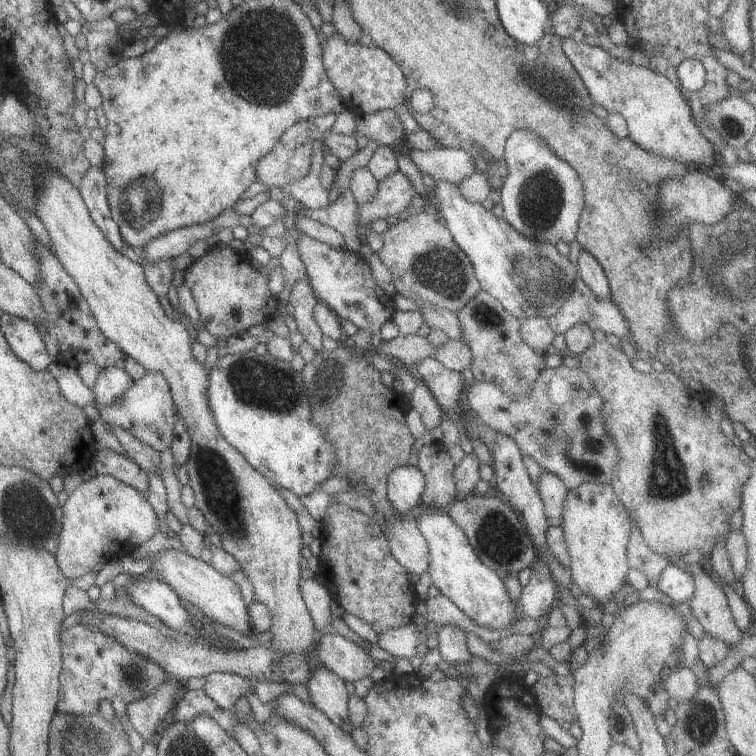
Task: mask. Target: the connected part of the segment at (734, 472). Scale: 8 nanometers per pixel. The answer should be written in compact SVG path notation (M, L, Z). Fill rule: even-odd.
M607 340L593 342L575 358L579 370L587 372L603 398L601 416L605 420L605 430L619 452L619 464L609 484L629 512L631 522L637 524L643 536L643 546L665 558L683 556L691 548L709 554L713 544L729 534L729 516L741 506L741 486L751 474L751 458L747 458L743 450L735 448L719 430L717 402L713 400L709 408L701 408L701 402L689 392L687 384L669 370L651 370L649 374L637 372L631 368L629 356L611 348ZM673 448L691 448L691 452L673 452Z

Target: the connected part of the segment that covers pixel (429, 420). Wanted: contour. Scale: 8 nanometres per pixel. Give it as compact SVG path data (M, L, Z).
M413 374L413 382L415 382L415 388L411 392L409 408L415 408L419 412L419 416L421 416L421 422L425 424L425 430L431 430L431 428L441 424L443 410L441 410L441 406L437 404L437 400L433 398L433 394L429 392L427 384L421 378L417 378Z

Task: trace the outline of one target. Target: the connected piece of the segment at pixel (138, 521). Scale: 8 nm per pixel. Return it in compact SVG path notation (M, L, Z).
M93 476L81 482L63 502L63 520L59 530L59 544L55 554L59 572L71 582L77 576L91 572L95 564L105 564L111 558L131 554L141 542L147 542L159 532L159 518L149 506L143 492L123 484L113 476Z

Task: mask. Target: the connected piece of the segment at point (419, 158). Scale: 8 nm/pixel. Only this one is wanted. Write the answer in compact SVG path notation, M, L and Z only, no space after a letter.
M439 148L427 152L409 150L409 158L423 174L429 174L433 180L443 180L451 184L459 184L481 166L467 150L455 148Z

